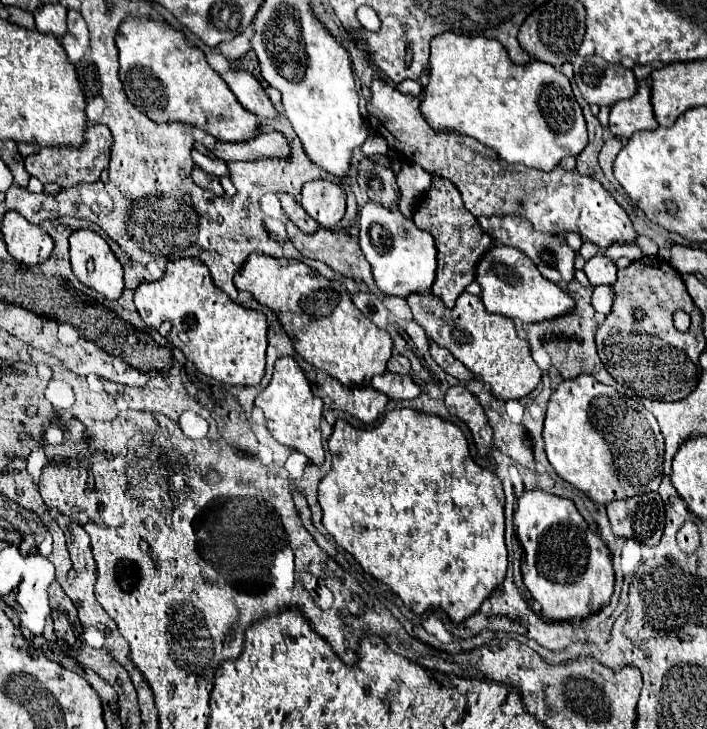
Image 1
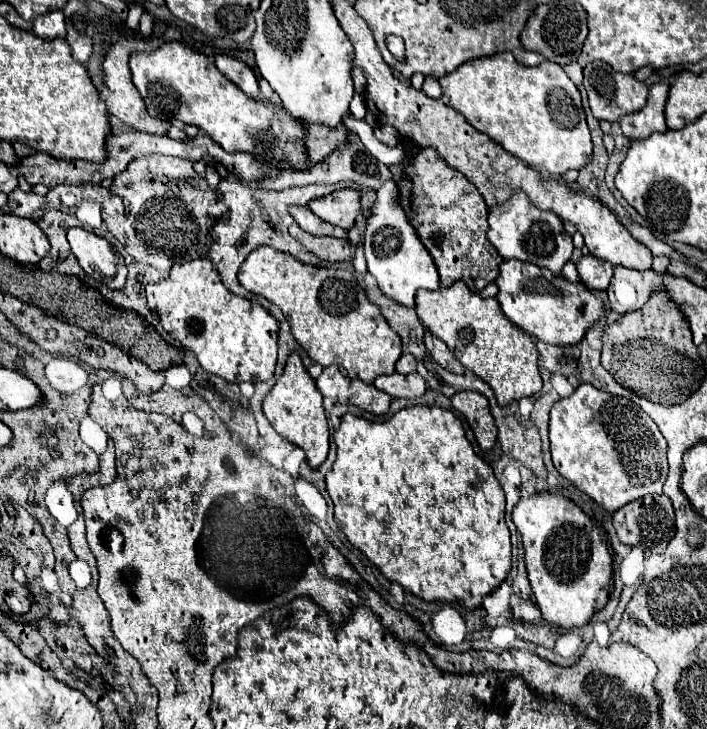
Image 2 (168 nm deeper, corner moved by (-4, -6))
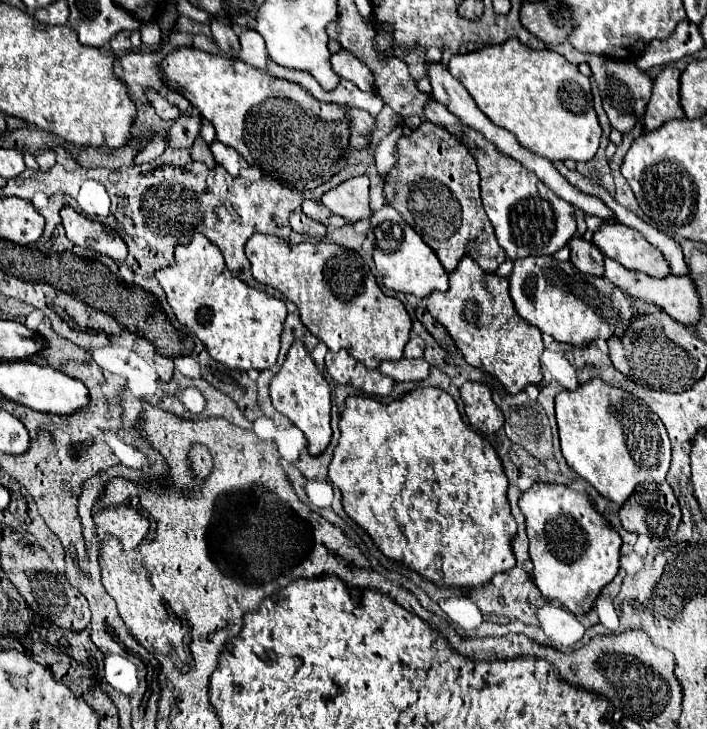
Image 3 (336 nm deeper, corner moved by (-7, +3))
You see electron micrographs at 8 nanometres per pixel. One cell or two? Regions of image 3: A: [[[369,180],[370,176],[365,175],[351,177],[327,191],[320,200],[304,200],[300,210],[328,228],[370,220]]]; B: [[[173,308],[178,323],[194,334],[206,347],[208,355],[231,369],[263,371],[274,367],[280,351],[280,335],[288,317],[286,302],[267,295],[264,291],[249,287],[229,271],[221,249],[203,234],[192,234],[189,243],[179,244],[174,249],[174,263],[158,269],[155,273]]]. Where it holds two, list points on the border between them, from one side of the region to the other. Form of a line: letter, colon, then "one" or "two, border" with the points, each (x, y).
A: two, border (320, 199), (334, 214), (341, 216), (346, 223)
B: one

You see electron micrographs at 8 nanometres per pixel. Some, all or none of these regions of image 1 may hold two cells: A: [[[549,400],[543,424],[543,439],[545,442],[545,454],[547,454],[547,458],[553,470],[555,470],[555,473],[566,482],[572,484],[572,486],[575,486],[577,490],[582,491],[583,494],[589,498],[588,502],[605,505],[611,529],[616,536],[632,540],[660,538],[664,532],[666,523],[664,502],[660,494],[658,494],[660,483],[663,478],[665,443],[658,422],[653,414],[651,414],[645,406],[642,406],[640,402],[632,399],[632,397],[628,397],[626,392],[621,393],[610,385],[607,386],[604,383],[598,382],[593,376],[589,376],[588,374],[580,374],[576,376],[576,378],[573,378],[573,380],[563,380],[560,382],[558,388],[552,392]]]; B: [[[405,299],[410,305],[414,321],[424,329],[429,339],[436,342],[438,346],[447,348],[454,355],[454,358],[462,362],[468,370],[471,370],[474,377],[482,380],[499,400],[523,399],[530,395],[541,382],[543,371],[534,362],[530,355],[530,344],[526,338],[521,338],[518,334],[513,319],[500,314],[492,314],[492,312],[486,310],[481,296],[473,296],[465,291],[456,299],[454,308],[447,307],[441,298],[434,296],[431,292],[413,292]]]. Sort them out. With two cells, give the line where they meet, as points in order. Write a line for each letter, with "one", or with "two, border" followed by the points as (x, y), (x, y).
A: two, border (657, 491), (632, 495), (622, 499), (613, 499), (605, 505)
B: one

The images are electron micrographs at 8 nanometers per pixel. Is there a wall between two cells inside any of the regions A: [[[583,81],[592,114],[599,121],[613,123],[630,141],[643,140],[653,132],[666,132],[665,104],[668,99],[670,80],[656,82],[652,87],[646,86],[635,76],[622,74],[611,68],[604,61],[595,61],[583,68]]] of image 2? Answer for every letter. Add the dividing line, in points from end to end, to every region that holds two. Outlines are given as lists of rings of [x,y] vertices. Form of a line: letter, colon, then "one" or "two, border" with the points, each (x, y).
A: two, border (649, 88), (645, 104), (636, 111), (622, 115), (615, 125)

